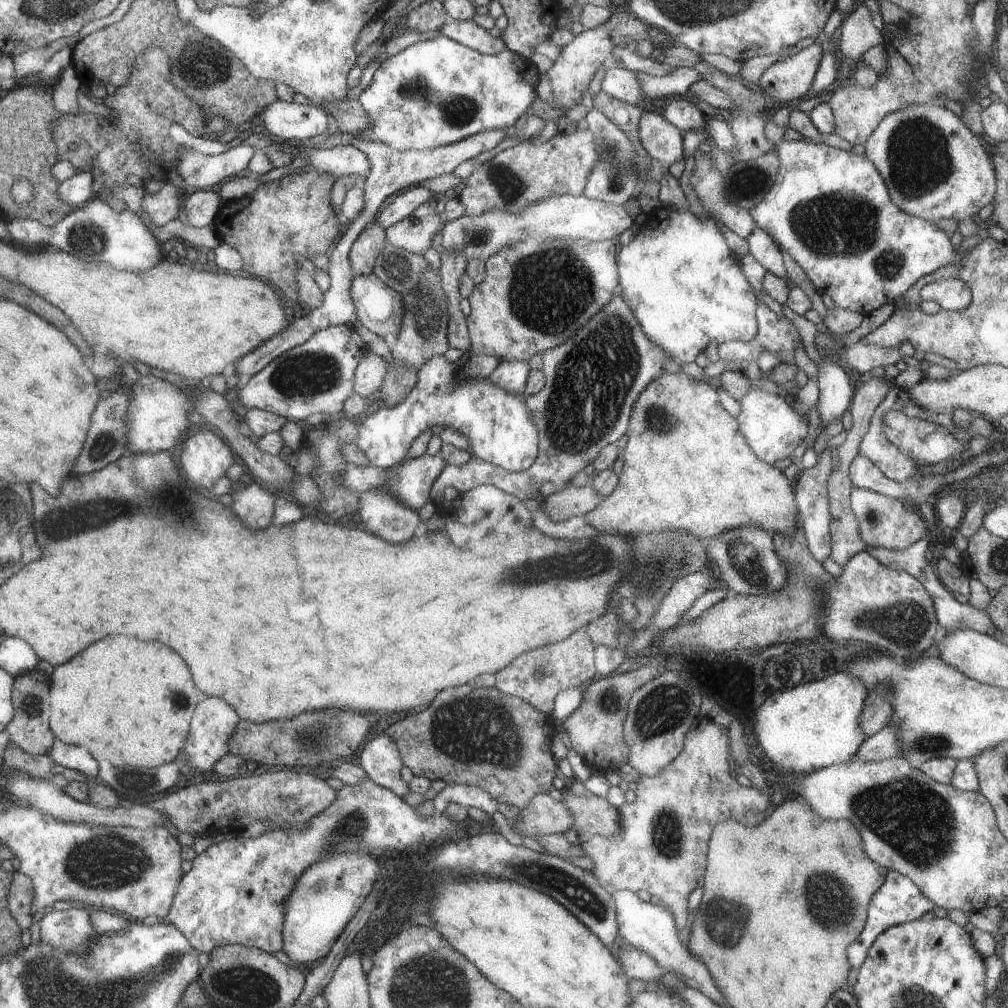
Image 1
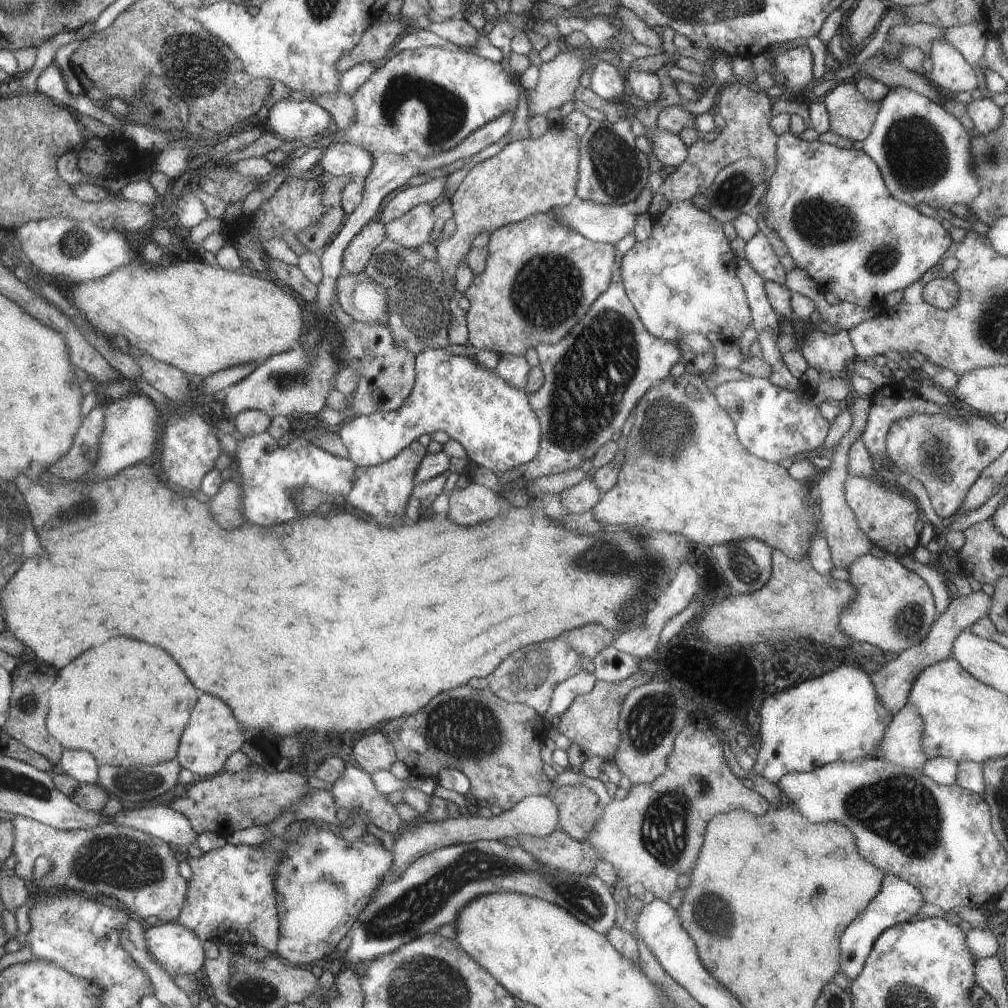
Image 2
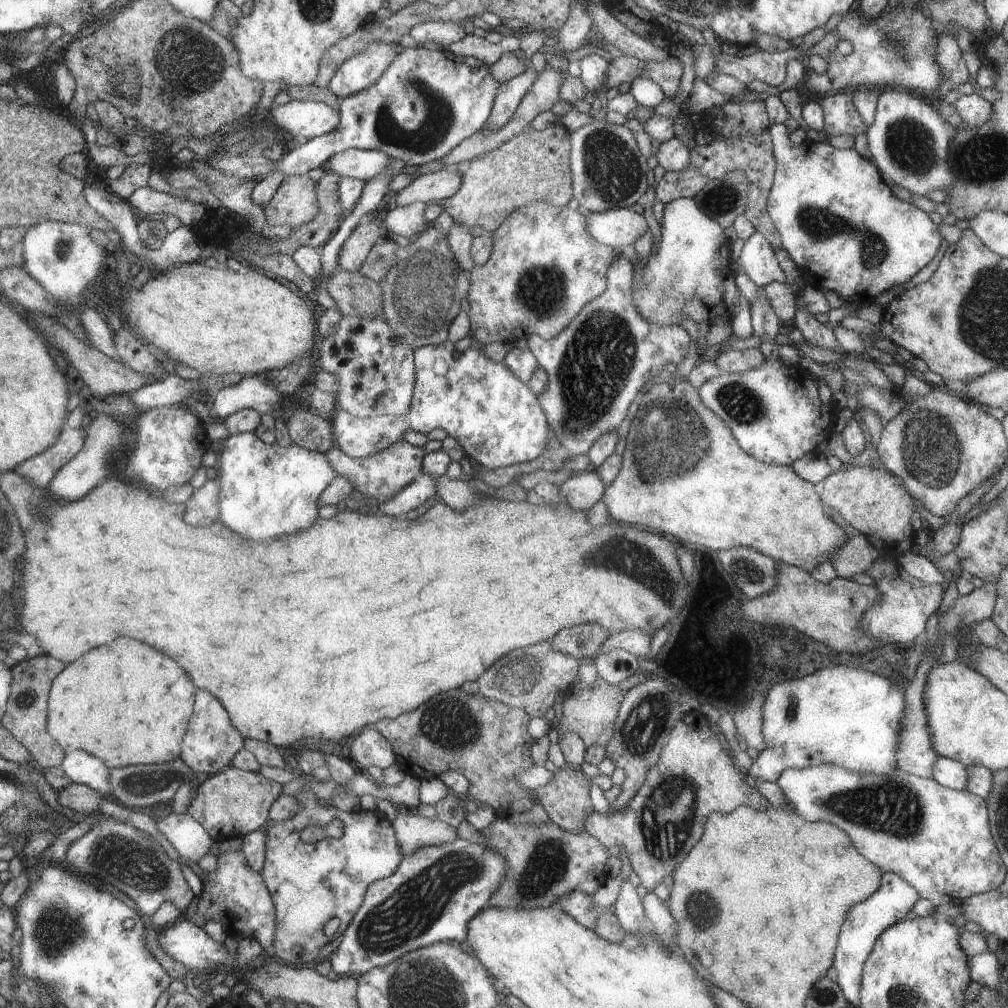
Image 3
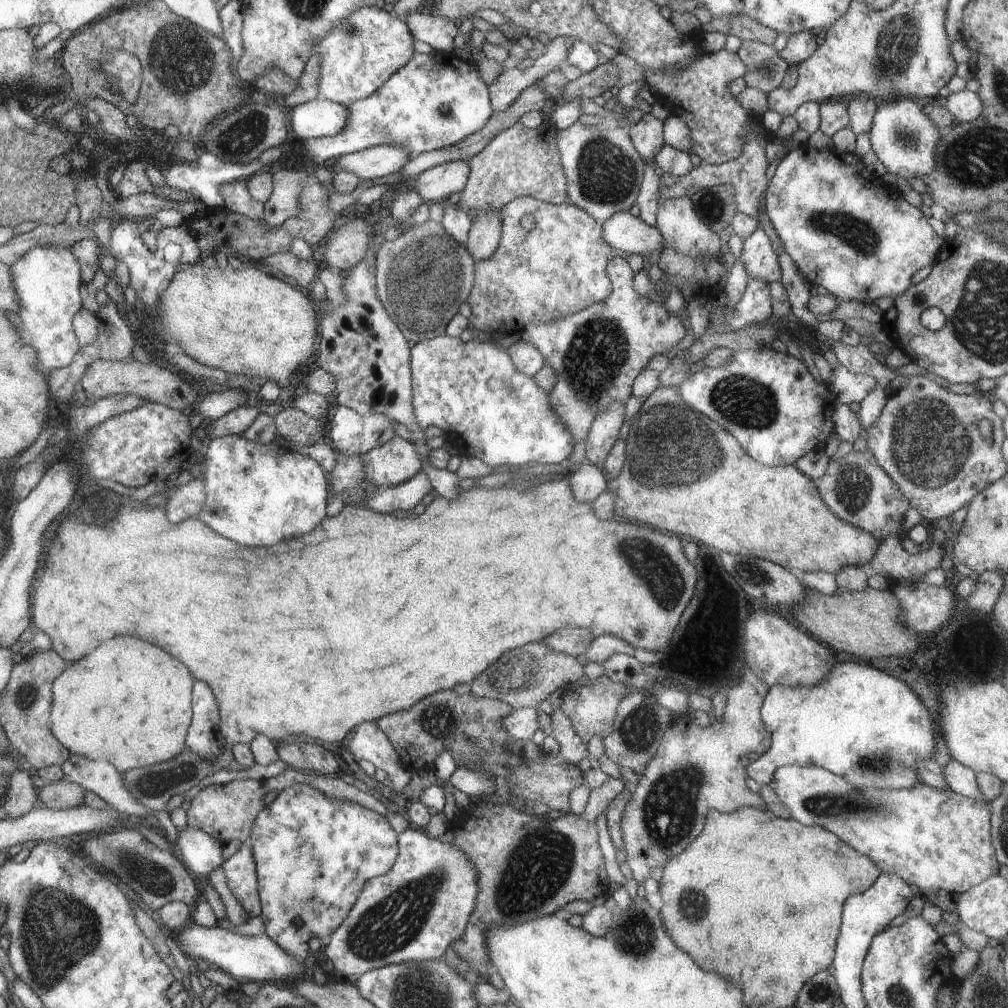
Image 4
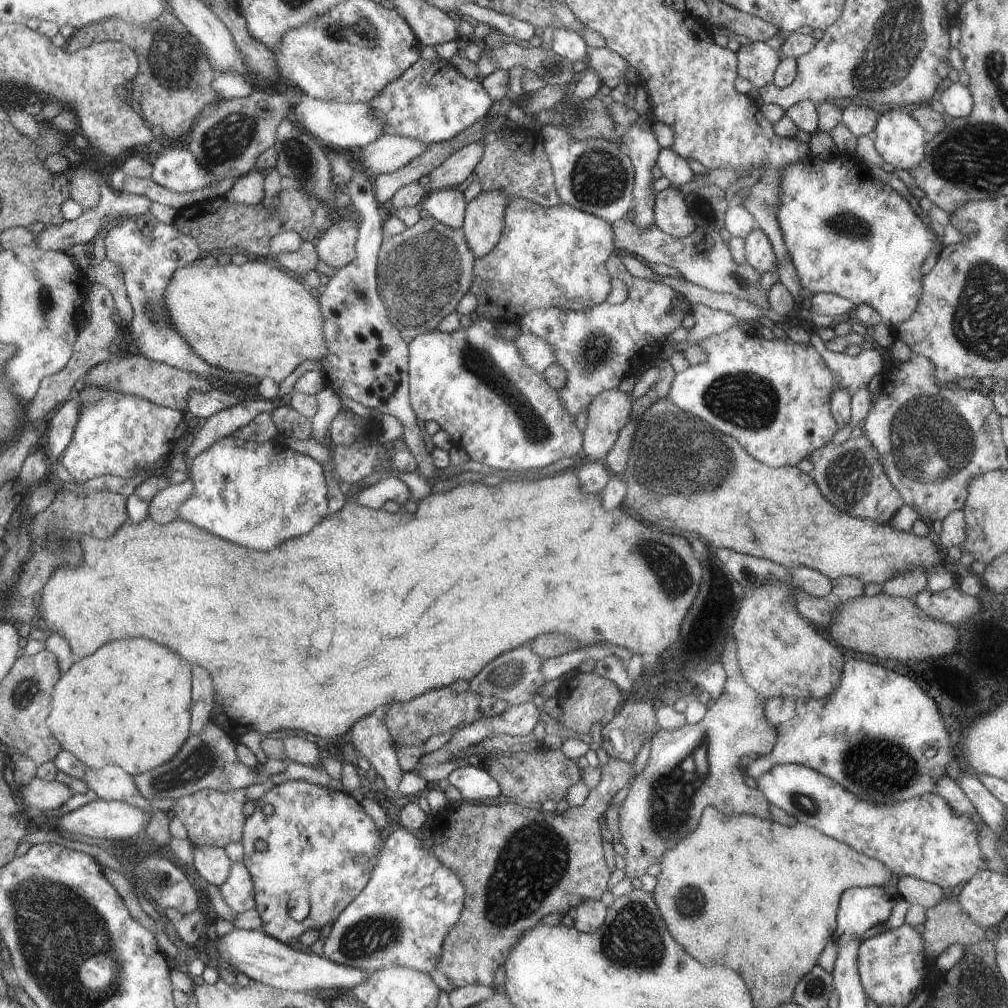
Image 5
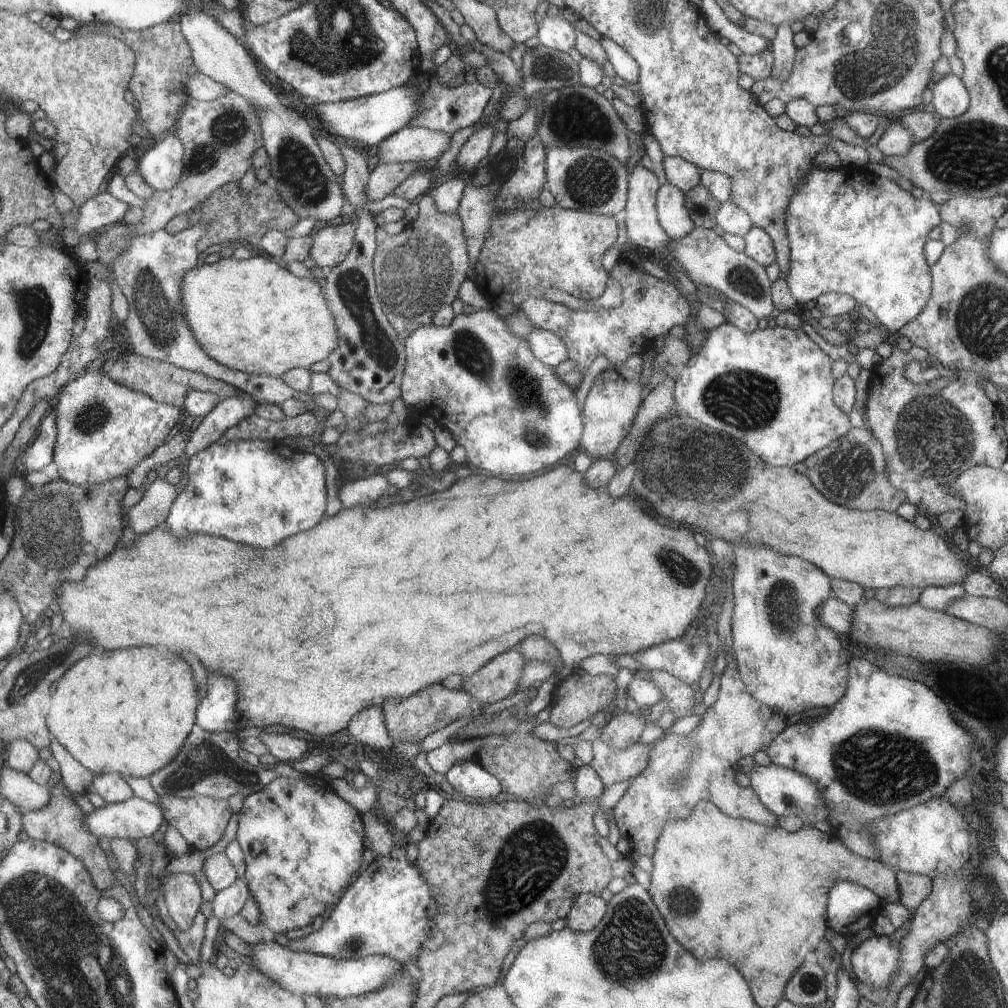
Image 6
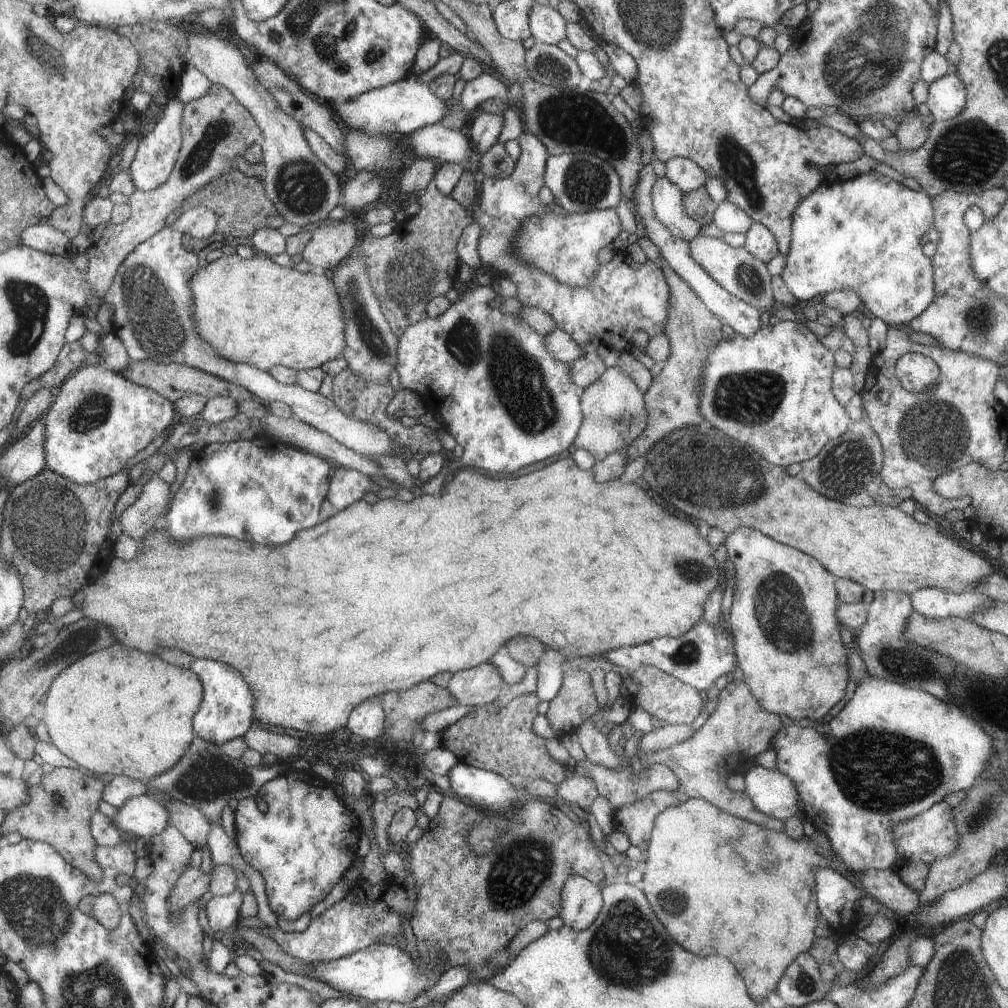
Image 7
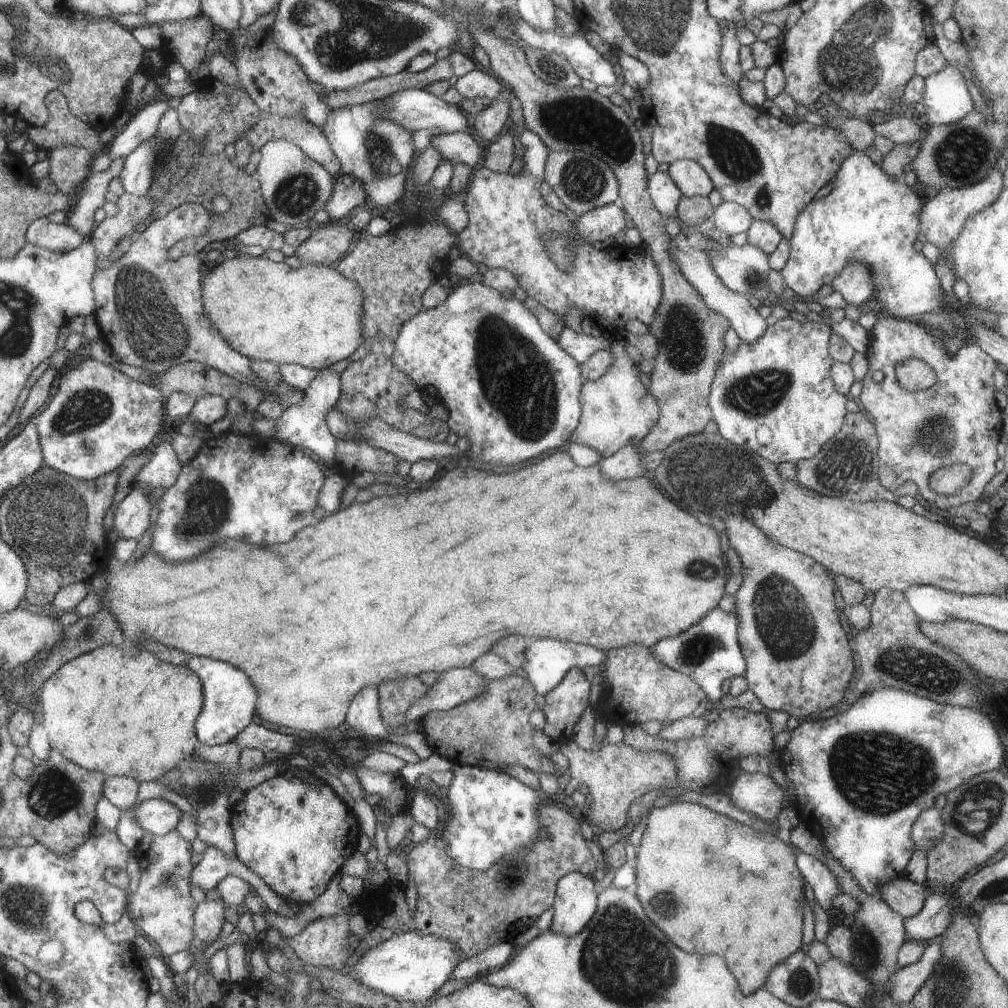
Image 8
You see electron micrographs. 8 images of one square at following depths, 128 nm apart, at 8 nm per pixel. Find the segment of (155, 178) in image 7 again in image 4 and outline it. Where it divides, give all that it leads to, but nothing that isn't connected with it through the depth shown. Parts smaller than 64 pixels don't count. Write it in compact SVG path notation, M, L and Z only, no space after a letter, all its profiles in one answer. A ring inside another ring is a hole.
M215 152L200 154L198 158L195 156L193 161L174 162L174 164L170 165L170 168L163 172L163 176L166 177L166 185L172 189L177 189L178 191L183 191L188 194L192 193L192 191L199 193L199 201L206 207L222 207L225 205L219 192L224 184L250 179L252 176L264 170L258 159L249 164L240 165L235 164L230 161L230 159L225 159L222 158L222 156L216 155Z

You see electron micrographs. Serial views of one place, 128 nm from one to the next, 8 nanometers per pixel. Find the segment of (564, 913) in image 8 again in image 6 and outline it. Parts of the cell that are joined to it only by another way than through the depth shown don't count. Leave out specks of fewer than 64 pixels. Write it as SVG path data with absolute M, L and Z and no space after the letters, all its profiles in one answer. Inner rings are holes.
M582 893L576 897L574 908L565 918L567 927L573 931L588 932L598 926L607 911L607 903L602 897Z

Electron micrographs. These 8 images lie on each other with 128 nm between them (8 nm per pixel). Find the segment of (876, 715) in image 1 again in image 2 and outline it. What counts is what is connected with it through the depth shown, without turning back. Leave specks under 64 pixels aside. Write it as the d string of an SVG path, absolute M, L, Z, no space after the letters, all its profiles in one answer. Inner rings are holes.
M982 590L951 599L947 610L937 617L936 622L930 627L928 636L920 644L903 650L897 658L888 661L888 664L884 664L876 674L872 674L880 702L884 703L884 708L888 708L888 712L892 712L892 717L906 706L908 692L912 690L912 684L920 672L932 664L952 657L953 642L958 635L969 631L976 620L988 615L991 604L991 596Z

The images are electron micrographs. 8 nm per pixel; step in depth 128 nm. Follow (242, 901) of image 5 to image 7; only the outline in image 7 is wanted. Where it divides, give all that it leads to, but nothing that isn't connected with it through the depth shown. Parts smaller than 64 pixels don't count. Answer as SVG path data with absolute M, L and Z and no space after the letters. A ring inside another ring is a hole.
M236 889L228 896L213 896L206 904L207 928L211 933L226 930L238 920L238 910L242 906L242 892Z

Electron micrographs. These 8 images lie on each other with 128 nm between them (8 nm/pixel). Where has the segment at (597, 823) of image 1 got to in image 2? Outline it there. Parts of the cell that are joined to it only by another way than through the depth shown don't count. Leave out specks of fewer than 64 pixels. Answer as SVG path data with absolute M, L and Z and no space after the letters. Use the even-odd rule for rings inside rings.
M562 785L550 797L558 808L558 829L568 830L578 842L587 840L606 807L600 802L599 795L585 786Z

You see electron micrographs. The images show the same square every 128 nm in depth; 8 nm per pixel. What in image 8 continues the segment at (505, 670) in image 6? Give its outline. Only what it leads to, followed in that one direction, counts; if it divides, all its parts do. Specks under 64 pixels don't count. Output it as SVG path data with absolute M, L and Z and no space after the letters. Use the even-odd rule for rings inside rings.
M472 668L462 669L449 669L438 674L438 682L434 686L430 686L426 690L425 697L420 698L413 706L408 710L408 718L406 722L420 721L428 712L431 711L448 711L455 708L472 698L479 695L485 685L487 684L485 679L482 679Z

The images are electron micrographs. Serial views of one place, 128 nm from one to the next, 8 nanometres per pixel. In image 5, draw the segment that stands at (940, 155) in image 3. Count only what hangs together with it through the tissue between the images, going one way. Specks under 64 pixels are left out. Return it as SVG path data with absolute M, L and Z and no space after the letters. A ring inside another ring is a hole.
M909 108L888 111L888 114L881 112L871 137L876 151L882 156L884 162L892 164L896 170L912 170L927 156L929 135L916 119L912 118Z

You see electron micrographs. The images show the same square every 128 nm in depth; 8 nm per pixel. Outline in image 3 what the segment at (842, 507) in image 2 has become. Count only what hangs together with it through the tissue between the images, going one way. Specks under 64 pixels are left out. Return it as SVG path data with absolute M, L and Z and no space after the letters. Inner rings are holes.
M833 511L833 519L849 536L849 542L842 549L839 549L830 560L839 577L850 579L858 574L866 573L874 565L874 562L881 558L881 553L870 545L866 536L846 525L835 511Z

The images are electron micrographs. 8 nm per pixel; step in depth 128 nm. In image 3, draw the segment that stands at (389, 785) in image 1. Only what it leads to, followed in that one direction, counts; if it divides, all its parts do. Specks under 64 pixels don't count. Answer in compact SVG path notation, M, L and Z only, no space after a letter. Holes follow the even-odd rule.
M368 727L354 738L350 744L350 756L358 770L369 766L388 768L398 761L394 748L377 728Z

